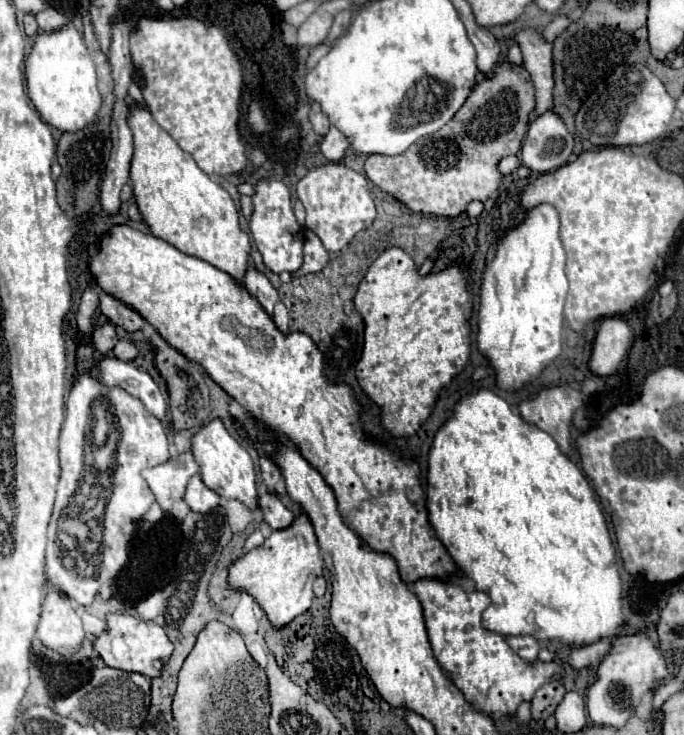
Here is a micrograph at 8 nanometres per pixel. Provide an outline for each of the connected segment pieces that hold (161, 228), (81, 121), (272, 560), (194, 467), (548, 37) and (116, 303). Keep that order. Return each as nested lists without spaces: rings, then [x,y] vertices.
[[[132,103],[128,127],[134,135],[130,181],[138,209],[152,235],[164,239],[186,255],[198,257],[230,273],[242,283],[250,265],[250,241],[240,227],[238,209],[228,191],[212,181],[140,103]]]
[[[68,21],[58,31],[38,33],[34,37],[32,51],[26,57],[26,85],[38,113],[56,129],[78,131],[82,125],[94,123],[102,99],[96,85],[94,61],[74,21]]]
[[[302,513],[290,529],[274,531],[260,547],[244,553],[228,565],[228,587],[246,591],[264,609],[274,629],[288,625],[294,617],[310,609],[314,599],[312,583],[322,575],[324,561],[310,519]]]
[[[188,451],[170,459],[168,463],[146,469],[142,477],[156,495],[156,503],[164,511],[170,511],[172,505],[184,497],[186,485],[190,477],[196,473],[198,473],[198,463],[194,461],[194,455]]]
[[[556,17],[552,23],[548,23],[548,25],[542,29],[542,39],[548,41],[548,43],[552,43],[552,41],[566,29],[566,25],[570,25],[568,17]]]
[[[102,291],[102,305],[100,305],[102,313],[114,323],[114,325],[120,325],[122,329],[134,333],[138,329],[142,329],[144,325],[144,319],[138,311],[134,311],[132,307],[128,307],[126,303],[122,303],[120,299],[116,299],[114,295]]]

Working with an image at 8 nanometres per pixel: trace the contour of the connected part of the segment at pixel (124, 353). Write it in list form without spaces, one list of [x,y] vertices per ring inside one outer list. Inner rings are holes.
[[[118,341],[118,345],[114,347],[114,355],[116,355],[120,361],[134,361],[136,355],[138,355],[138,349],[136,349],[134,343],[130,343],[130,341]]]

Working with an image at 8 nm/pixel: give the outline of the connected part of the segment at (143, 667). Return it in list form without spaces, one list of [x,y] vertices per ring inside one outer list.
[[[126,613],[108,615],[108,631],[102,633],[96,639],[94,647],[96,647],[96,651],[100,653],[100,657],[104,659],[104,663],[108,667],[142,673],[142,675],[146,675],[150,679],[160,675],[160,667],[168,663],[168,659],[170,659],[170,655],[174,651],[174,645],[168,639],[162,625],[142,621],[142,619],[126,615]]]

